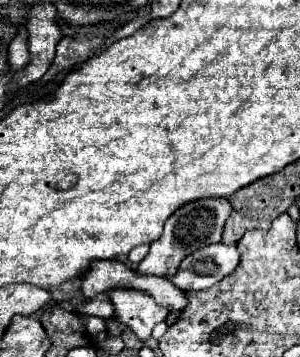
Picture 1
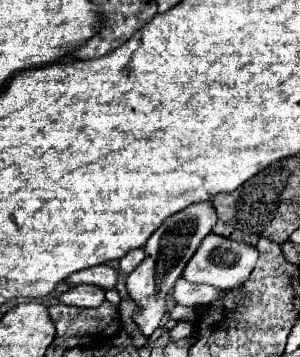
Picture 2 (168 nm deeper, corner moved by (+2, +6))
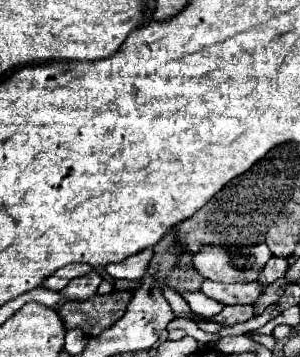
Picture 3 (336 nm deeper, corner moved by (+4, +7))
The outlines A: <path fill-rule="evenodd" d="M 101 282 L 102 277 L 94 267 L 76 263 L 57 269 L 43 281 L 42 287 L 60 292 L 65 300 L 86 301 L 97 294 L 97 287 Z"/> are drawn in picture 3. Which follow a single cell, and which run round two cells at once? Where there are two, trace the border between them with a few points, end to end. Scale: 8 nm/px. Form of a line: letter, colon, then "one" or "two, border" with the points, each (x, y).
A: two, border (93, 270), (91, 269), (73, 278), (59, 291)

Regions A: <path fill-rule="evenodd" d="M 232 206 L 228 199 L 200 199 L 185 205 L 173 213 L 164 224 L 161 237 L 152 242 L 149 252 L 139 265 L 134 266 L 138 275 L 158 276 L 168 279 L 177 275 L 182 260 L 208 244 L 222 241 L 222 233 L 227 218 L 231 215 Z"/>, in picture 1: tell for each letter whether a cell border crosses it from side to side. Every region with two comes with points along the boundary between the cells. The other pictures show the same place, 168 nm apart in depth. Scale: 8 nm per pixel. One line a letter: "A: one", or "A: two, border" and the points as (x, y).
A: one

